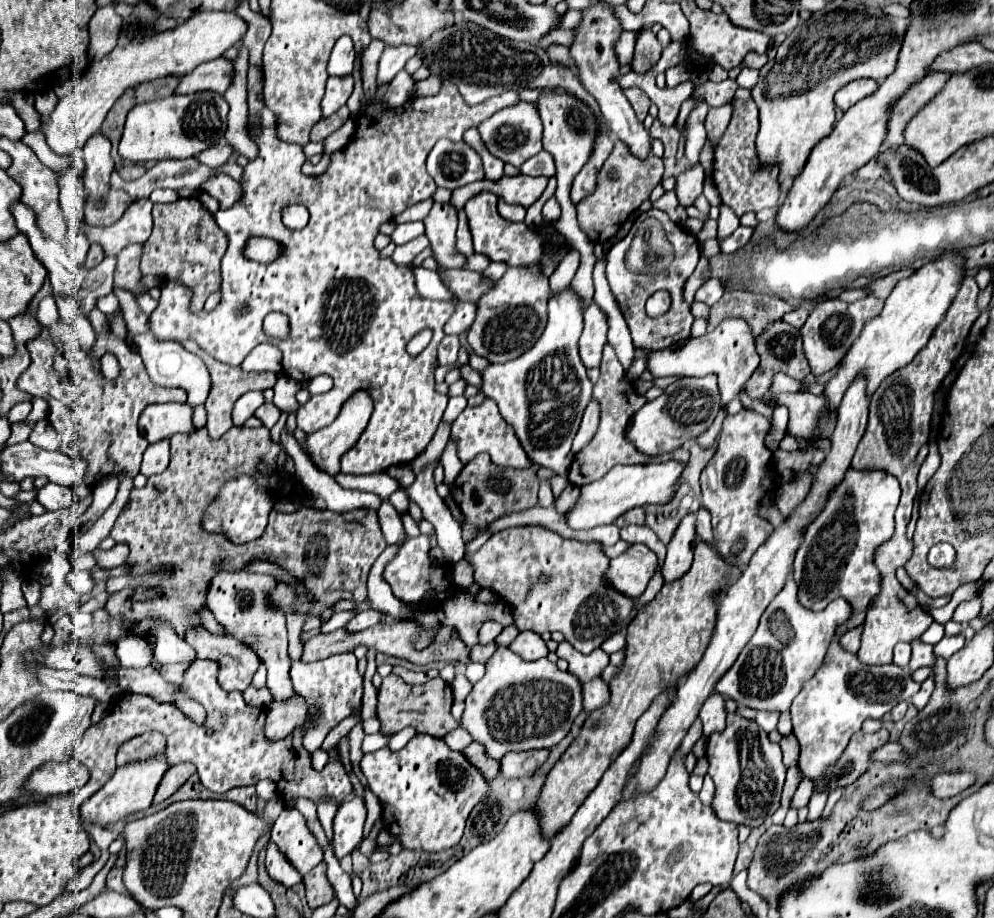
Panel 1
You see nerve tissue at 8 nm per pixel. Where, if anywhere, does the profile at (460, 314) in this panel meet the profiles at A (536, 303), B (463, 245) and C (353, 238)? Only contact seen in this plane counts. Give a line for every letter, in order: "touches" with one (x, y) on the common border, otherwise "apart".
A: touches (473, 318)
B: apart
C: touches (448, 318)

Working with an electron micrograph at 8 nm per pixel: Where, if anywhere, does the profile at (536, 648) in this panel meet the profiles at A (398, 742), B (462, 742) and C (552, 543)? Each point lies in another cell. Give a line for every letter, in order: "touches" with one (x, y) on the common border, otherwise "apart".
A: apart
B: apart
C: touches (531, 631)

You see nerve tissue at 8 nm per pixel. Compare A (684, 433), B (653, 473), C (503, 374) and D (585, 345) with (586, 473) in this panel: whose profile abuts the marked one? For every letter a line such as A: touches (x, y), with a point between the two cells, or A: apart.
A: touches (632, 440)
B: touches (623, 464)
C: touches (569, 467)
D: touches (601, 354)

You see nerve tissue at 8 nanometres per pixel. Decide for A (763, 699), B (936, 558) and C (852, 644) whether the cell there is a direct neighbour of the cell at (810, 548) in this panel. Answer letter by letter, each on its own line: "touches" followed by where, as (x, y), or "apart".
A: touches (824, 608)
B: apart
C: touches (850, 630)

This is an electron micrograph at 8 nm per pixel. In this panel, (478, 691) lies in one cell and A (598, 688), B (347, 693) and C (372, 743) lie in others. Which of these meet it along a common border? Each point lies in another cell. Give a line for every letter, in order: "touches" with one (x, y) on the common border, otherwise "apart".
A: touches (581, 696)
B: apart
C: apart

